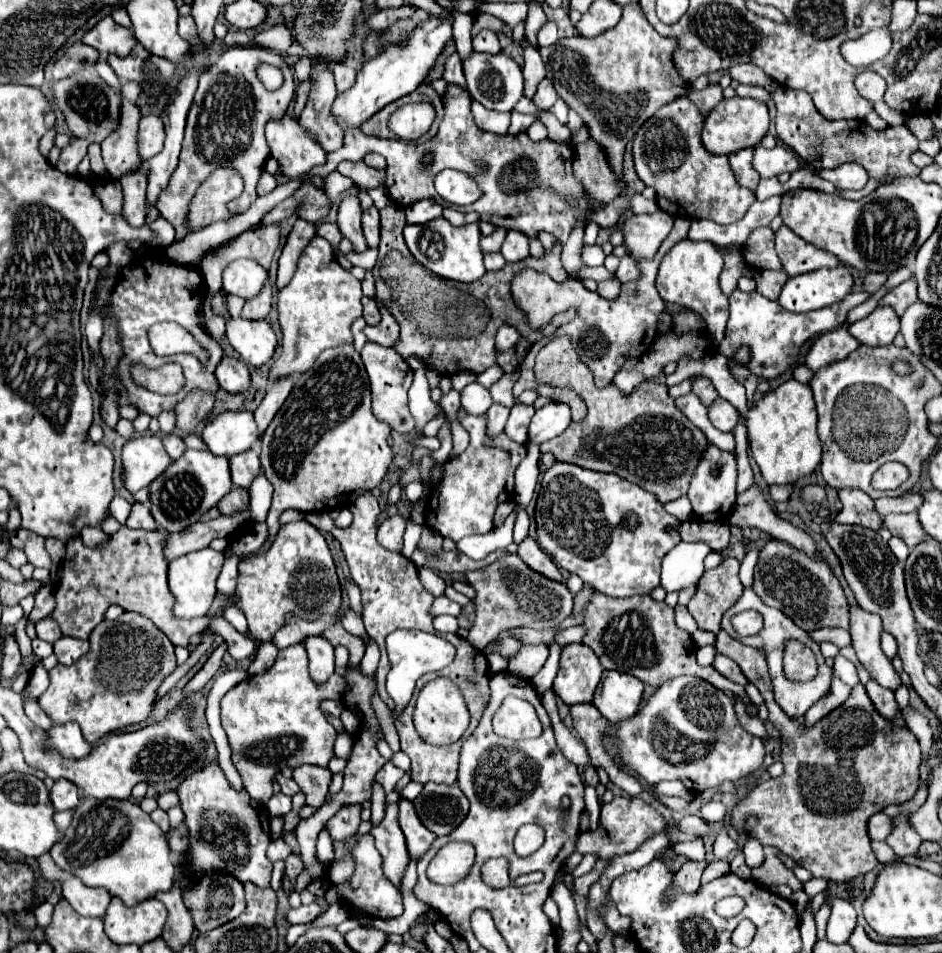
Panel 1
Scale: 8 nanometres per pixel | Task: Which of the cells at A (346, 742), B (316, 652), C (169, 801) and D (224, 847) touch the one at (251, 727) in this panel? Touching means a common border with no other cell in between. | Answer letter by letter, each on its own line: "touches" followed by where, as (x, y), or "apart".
A: touches (333, 744)
B: touches (308, 669)
C: apart
D: touches (253, 798)

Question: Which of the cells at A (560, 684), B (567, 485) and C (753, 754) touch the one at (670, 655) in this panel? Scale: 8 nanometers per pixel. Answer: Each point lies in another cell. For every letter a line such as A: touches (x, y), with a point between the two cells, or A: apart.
A: touches (592, 650)
B: touches (614, 596)
C: touches (698, 677)

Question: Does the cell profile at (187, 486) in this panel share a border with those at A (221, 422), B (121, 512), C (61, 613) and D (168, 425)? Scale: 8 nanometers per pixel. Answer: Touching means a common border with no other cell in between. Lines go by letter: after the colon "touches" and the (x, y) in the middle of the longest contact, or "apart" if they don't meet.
A: touches (216, 455)
B: apart
C: touches (163, 530)
D: apart

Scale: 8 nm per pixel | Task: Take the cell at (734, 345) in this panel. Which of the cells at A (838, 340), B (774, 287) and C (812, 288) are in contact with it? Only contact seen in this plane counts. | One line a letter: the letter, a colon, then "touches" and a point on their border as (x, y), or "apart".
A: touches (829, 330)
B: touches (765, 296)
C: touches (812, 309)

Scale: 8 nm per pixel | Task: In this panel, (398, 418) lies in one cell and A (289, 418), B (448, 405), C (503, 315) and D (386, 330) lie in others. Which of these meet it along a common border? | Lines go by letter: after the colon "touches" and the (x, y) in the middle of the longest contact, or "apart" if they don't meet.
A: touches (371, 394)
B: apart
C: touches (398, 353)
D: touches (379, 343)

